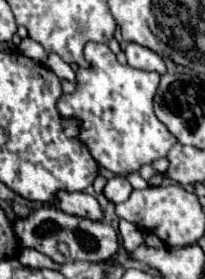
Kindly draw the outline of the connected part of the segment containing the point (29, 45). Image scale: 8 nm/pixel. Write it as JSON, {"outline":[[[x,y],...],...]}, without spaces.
{"outline":[[[23,38],[21,44],[19,44],[19,50],[21,50],[27,58],[31,58],[33,62],[37,62],[37,64],[45,64],[45,62],[47,62],[47,52],[43,50],[43,46],[41,46],[39,42],[35,42],[35,40],[31,40],[31,38]]]}

